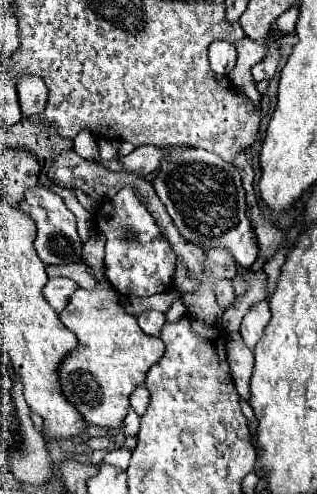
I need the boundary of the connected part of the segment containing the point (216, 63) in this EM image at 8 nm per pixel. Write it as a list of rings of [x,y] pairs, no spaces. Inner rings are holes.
[[[214,41],[208,47],[210,53],[210,67],[216,75],[228,75],[236,65],[236,49],[232,43]]]

